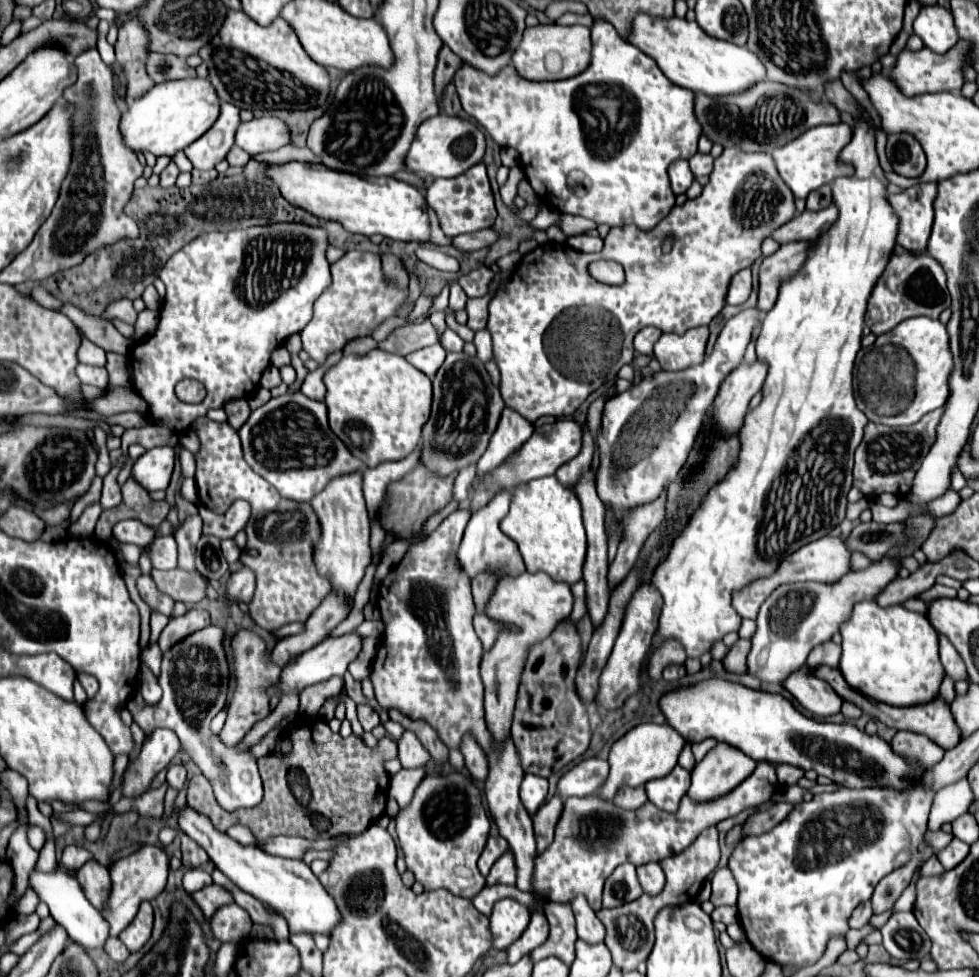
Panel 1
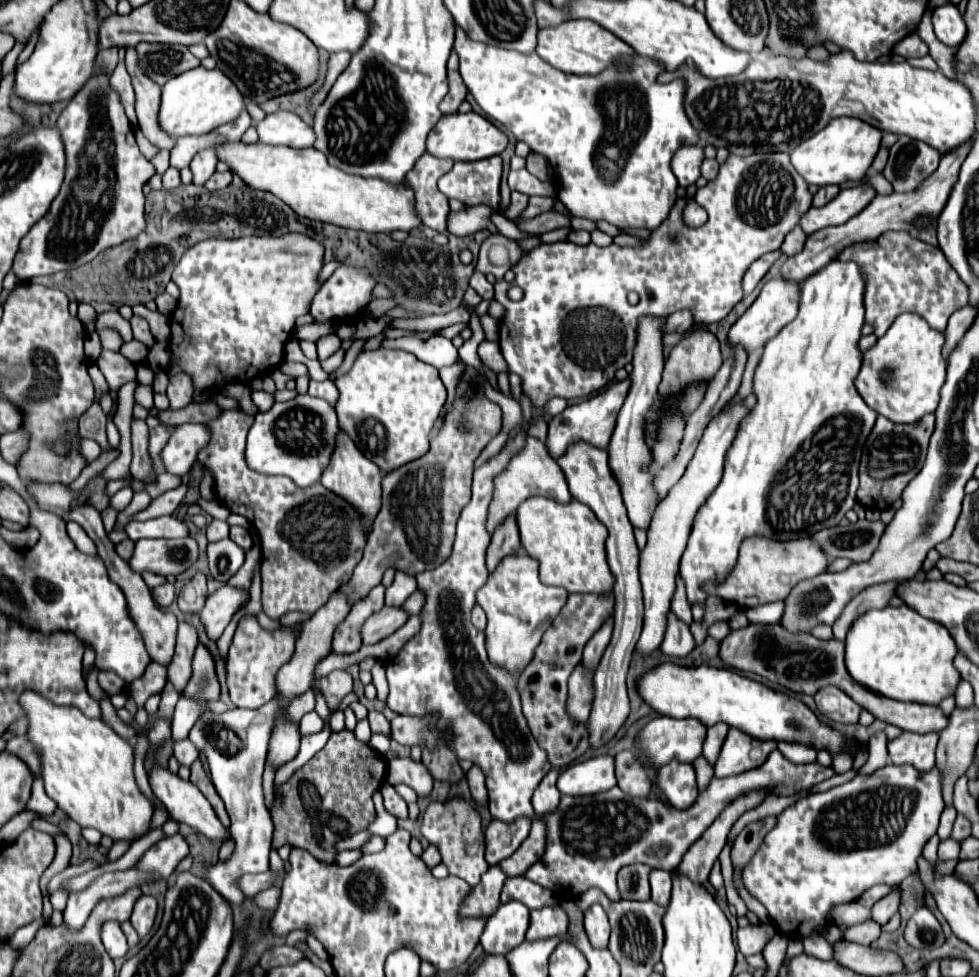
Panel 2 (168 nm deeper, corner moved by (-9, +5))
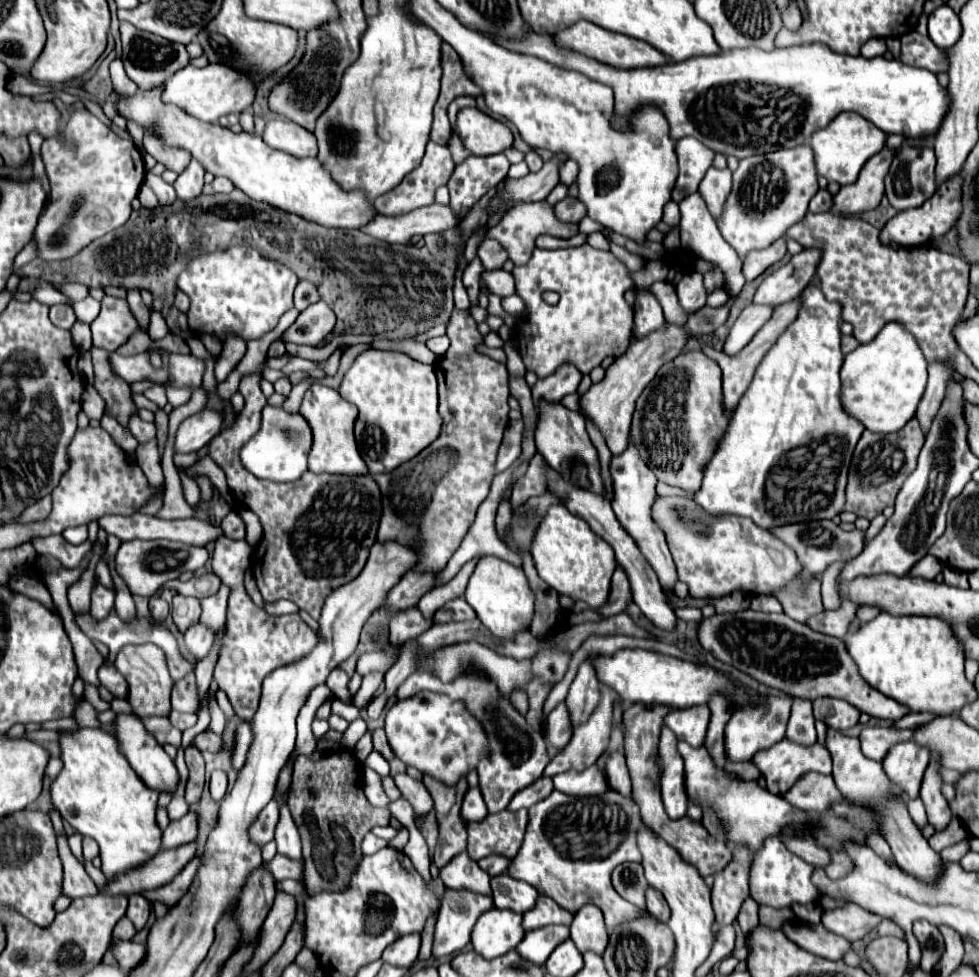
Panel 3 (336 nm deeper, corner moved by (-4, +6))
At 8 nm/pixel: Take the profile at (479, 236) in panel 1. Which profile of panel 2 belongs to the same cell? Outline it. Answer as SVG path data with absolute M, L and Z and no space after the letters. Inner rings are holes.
M545 212L545 214L539 214L531 220L525 220L519 224L521 230L525 232L535 232L535 234L545 234L549 230L557 230L557 228L569 228L571 220L571 214L559 214L559 212Z

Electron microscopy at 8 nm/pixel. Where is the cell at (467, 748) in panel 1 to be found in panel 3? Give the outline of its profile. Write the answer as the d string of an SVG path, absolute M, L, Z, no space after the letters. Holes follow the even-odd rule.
M470 787L462 801L462 817L466 821L482 821L488 815L480 787Z

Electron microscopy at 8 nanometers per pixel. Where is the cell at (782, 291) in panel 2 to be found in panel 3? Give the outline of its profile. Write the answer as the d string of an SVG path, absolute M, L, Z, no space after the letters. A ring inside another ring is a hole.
M804 249L802 253L794 255L786 265L778 267L762 281L754 295L754 303L770 305L776 309L782 303L800 297L800 293L816 275L818 259L820 259L818 249Z

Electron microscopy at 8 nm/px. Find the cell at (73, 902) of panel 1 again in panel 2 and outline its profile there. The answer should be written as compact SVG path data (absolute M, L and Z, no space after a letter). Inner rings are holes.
M105 922L103 930L101 930L101 938L103 938L105 950L111 958L123 958L129 952L127 940L117 922Z

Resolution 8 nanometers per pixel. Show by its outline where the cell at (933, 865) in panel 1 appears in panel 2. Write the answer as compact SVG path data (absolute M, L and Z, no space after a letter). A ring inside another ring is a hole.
M947 838L947 840L941 840L937 854L939 854L939 860L949 860L949 858L959 858L959 850L961 850L961 842Z

